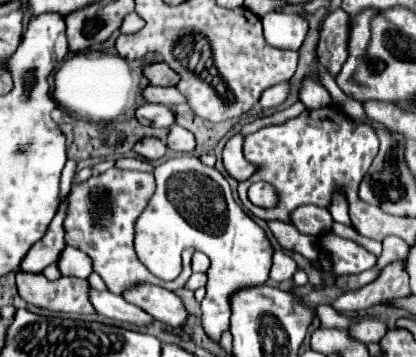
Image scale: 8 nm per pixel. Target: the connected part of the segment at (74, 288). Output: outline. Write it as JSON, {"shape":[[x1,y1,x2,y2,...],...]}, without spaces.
{"shape":[[16,272,16,284,20,296,38,306,54,312,74,312,74,314,94,314,88,300,88,280,80,278,60,278,50,282,44,274]]}

